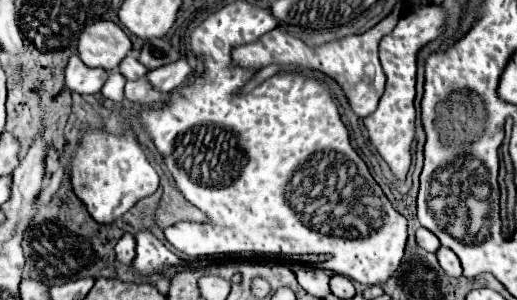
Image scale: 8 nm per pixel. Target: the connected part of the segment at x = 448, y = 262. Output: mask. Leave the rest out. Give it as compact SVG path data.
M440 248L438 252L436 252L436 256L438 256L438 262L440 262L440 266L444 268L444 272L448 274L448 276L454 276L454 278L460 278L462 276L462 266L460 266L460 260L458 260L458 256L450 250L450 248Z

